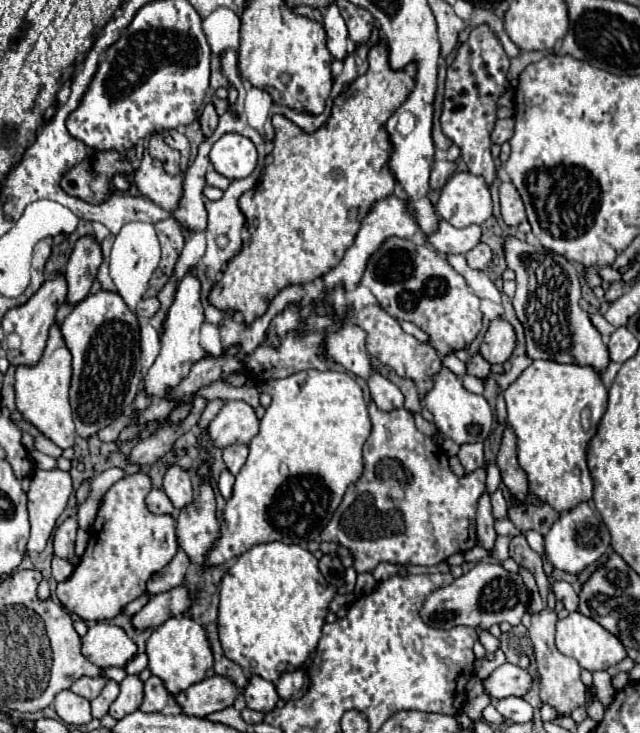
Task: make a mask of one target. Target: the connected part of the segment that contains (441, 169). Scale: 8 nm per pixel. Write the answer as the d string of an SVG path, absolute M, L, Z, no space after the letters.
M438 160L432 166L432 174L430 174L430 188L438 188L442 186L452 174L456 174L458 170L458 162L448 162L448 160Z

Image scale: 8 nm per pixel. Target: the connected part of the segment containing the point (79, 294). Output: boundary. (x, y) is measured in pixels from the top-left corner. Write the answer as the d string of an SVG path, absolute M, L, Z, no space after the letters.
M90 236L80 238L76 242L76 248L68 260L66 270L64 270L64 278L68 282L66 302L70 306L82 302L88 296L100 262L102 262L100 244Z

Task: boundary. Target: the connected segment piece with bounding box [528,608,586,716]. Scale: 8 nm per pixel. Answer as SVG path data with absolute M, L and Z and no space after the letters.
M550 608L542 610L540 614L532 614L532 626L528 632L534 644L534 662L538 668L538 690L542 702L550 704L560 716L570 716L574 708L586 706L586 686L580 680L578 662L558 652L554 644L554 624L556 624L556 612Z

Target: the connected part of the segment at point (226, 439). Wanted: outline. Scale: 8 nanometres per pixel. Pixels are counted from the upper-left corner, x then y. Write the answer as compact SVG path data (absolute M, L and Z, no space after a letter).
M232 400L216 414L208 426L208 438L214 448L248 444L258 434L258 418L246 402Z

